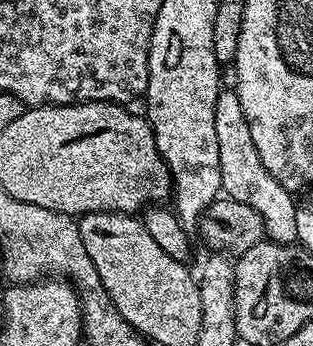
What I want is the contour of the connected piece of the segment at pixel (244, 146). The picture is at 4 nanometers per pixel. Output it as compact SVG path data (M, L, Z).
M219 91L216 98L216 142L220 142L220 174L222 175L222 192L236 202L244 202L244 206L252 206L266 227L266 236L278 244L294 244L296 234L295 193L288 191L272 174L268 174L264 162L260 162L260 154L256 150L256 142L252 142L252 130L248 130L248 118L244 114L244 106L240 104L237 91Z

